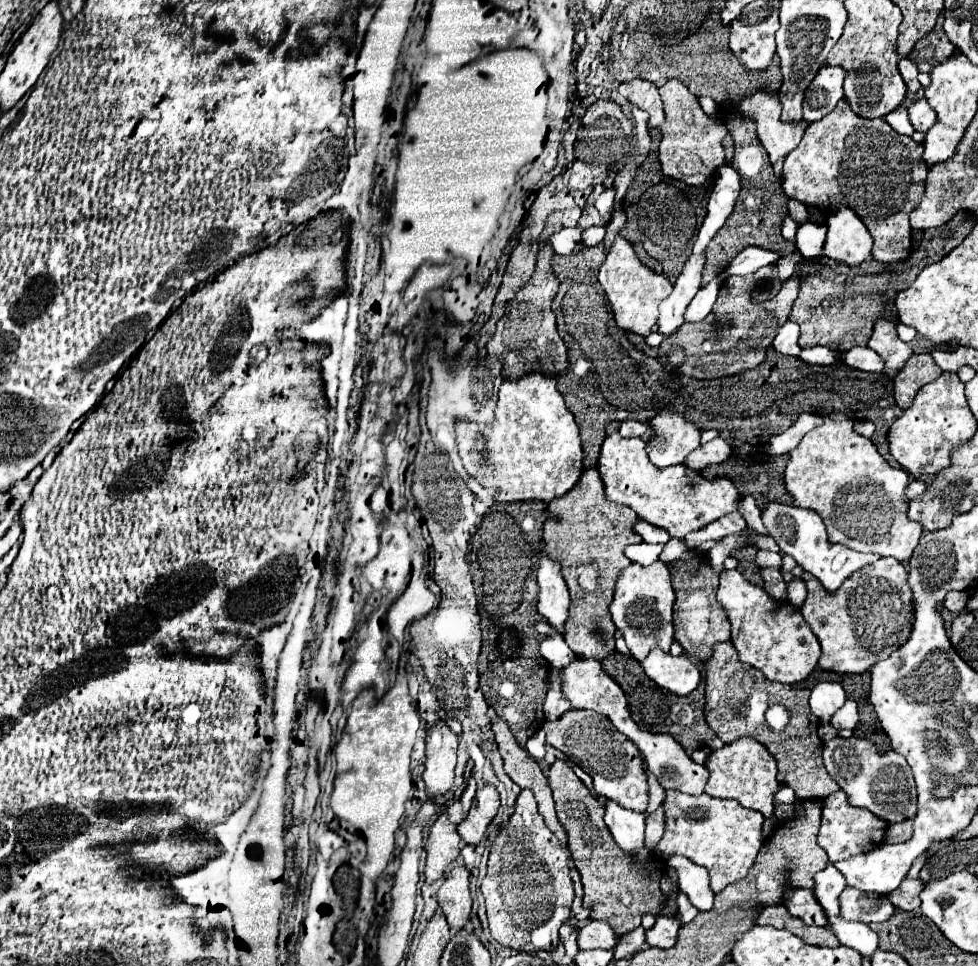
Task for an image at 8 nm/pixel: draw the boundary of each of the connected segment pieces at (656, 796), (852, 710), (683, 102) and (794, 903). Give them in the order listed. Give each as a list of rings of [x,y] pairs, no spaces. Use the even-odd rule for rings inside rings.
[[[646,771],[646,779],[648,779],[648,797],[650,797],[646,813],[650,815],[650,813],[654,813],[662,805],[662,801],[664,801],[664,789],[660,787],[658,779],[650,771]]]
[[[846,701],[834,715],[832,715],[832,727],[836,729],[854,729],[858,723],[858,709],[854,701]]]
[[[670,79],[666,85],[660,87],[660,97],[666,111],[666,123],[660,127],[662,141],[658,149],[658,159],[664,167],[664,175],[684,181],[688,185],[702,185],[724,163],[724,147],[720,141],[728,131],[724,125],[714,123],[702,111],[698,99],[688,91],[682,81]]]
[[[786,887],[784,889],[784,907],[788,909],[788,913],[792,917],[802,919],[806,925],[816,925],[816,927],[828,925],[828,919],[824,915],[820,903],[812,895],[812,889]]]

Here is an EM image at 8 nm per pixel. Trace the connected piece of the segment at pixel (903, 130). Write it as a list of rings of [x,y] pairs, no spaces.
[[[896,109],[896,111],[892,111],[888,117],[886,117],[886,123],[894,129],[894,131],[898,131],[900,135],[912,135],[914,133],[914,127],[910,125],[910,119],[908,119],[908,115],[906,115],[906,109]]]

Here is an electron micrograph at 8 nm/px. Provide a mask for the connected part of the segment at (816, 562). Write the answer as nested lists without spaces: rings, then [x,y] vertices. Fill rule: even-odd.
[[[770,503],[766,507],[766,511],[762,513],[762,521],[764,521],[766,529],[770,531],[770,535],[774,537],[774,541],[780,545],[780,551],[794,557],[796,563],[806,573],[814,575],[828,593],[834,593],[844,583],[844,579],[848,579],[854,571],[874,563],[878,559],[878,555],[874,555],[874,553],[858,553],[844,545],[828,543],[826,529],[824,529],[820,515],[810,509],[800,509],[800,507],[782,505],[782,503]]]

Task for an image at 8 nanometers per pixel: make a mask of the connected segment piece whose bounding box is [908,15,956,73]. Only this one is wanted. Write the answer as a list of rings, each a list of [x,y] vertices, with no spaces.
[[[940,15],[936,21],[936,27],[926,35],[926,39],[920,39],[916,43],[916,47],[910,51],[910,59],[918,65],[918,71],[932,71],[934,65],[942,63],[944,59],[948,59],[954,53],[954,45],[948,41],[948,37],[942,31],[942,23],[944,17]]]

